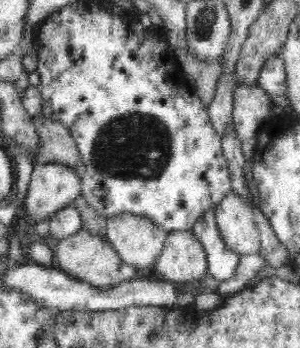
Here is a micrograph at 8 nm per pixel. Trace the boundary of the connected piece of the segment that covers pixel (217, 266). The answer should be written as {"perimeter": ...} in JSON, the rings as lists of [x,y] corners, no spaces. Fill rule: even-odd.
{"perimeter":[[[214,210],[205,212],[192,228],[193,233],[203,246],[207,261],[206,274],[219,284],[233,278],[237,264],[239,264],[239,254],[226,248],[221,238]]]}

